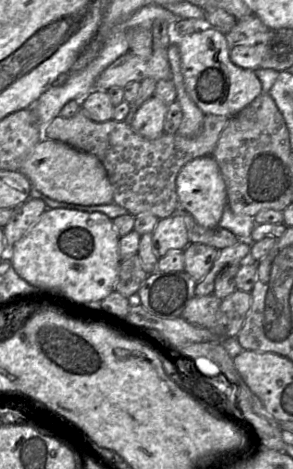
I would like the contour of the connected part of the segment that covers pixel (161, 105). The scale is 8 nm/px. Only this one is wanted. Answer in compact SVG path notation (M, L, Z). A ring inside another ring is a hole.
M153 95L137 109L130 126L142 137L156 139L164 133L167 111L168 105Z

